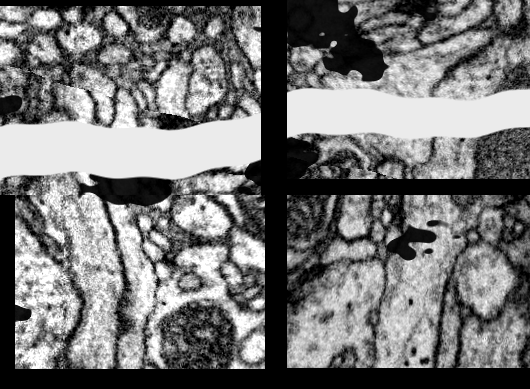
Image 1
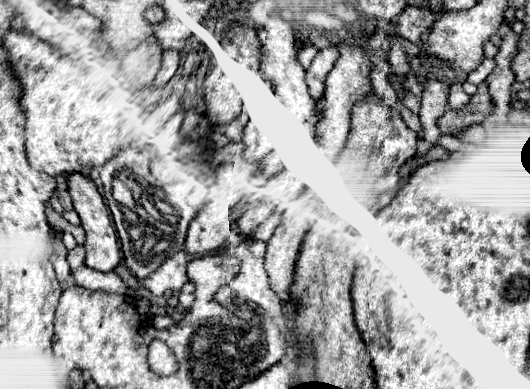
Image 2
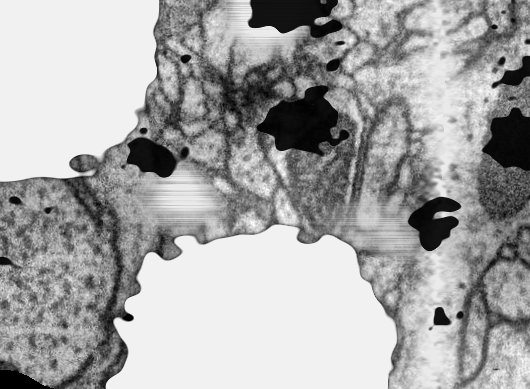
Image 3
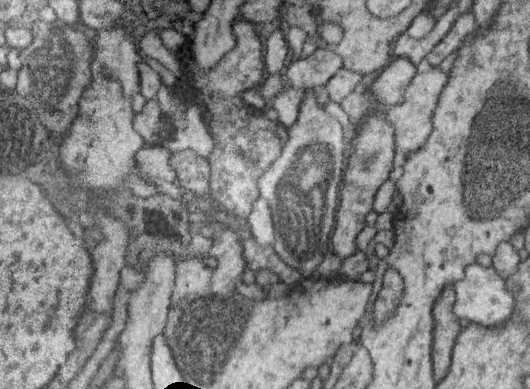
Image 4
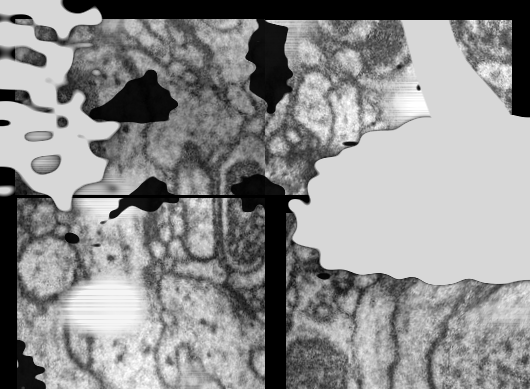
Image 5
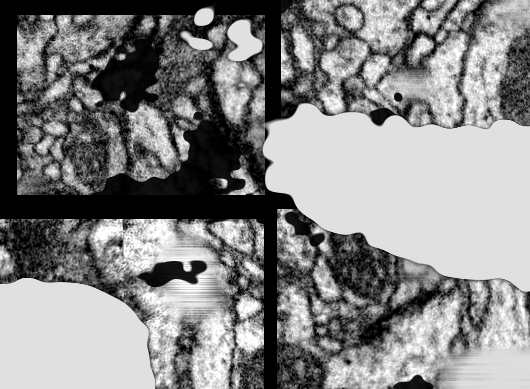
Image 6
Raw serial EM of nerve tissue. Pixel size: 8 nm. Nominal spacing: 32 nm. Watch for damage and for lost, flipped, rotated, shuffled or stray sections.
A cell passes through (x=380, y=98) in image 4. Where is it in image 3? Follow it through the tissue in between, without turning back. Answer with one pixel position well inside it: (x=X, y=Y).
(x=416, y=41)

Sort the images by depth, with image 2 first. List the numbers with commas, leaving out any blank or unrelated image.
2, 1, 5, 3, 6, 4

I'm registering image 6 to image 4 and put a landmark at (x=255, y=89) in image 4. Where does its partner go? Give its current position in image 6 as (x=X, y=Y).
(x=293, y=86)

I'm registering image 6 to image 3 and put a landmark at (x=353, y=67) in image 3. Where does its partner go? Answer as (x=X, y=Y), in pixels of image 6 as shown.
(x=373, y=78)

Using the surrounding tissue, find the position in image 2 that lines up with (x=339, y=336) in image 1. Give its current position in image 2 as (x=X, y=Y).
(x=89, y=354)

